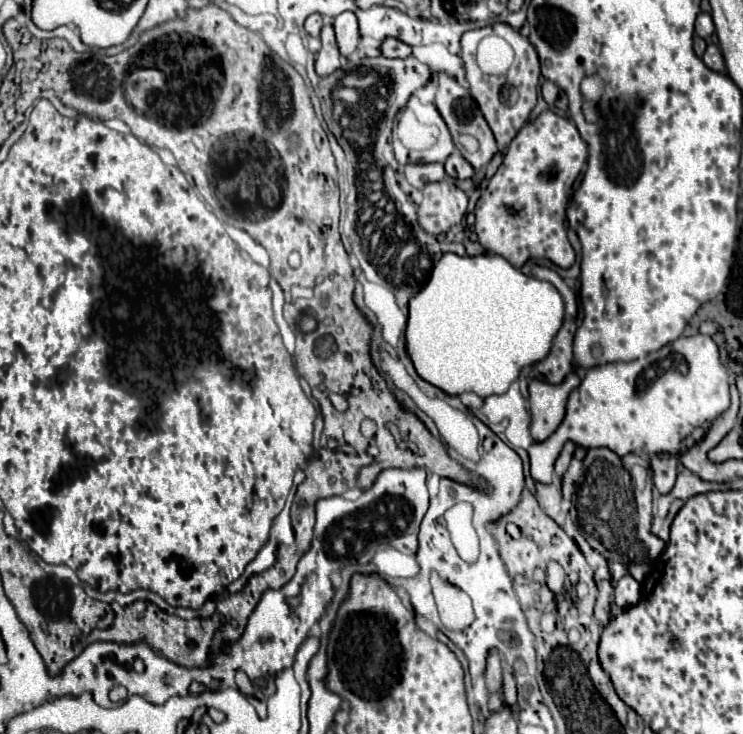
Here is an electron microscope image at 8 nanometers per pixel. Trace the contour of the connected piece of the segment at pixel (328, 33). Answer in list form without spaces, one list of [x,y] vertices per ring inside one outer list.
[[[326,23],[322,27],[322,49],[316,59],[316,73],[320,77],[324,77],[324,75],[330,75],[332,71],[336,71],[338,67],[340,67],[340,51],[336,45],[334,27],[330,23]]]

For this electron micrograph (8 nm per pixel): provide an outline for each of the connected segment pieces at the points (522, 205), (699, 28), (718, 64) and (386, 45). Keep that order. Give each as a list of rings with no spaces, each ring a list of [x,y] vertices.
[[[544,111],[538,119],[528,121],[516,139],[508,145],[508,151],[504,155],[502,165],[498,167],[496,175],[490,179],[486,191],[482,193],[478,205],[476,205],[476,225],[474,231],[478,235],[480,245],[488,253],[496,253],[510,261],[516,269],[522,269],[528,259],[550,259],[554,265],[562,269],[570,269],[576,261],[574,249],[566,235],[566,205],[568,205],[568,193],[580,175],[584,163],[586,163],[588,151],[586,143],[582,141],[576,125],[570,119],[564,119],[552,111]]]
[[[700,13],[698,15],[698,19],[696,19],[696,33],[702,39],[706,39],[706,37],[710,37],[714,33],[714,23],[712,23],[710,13]]]
[[[708,43],[708,49],[706,49],[706,53],[704,53],[702,59],[704,59],[704,63],[708,67],[712,67],[712,71],[724,73],[724,57],[722,57],[720,49],[714,43]]]
[[[384,39],[382,43],[382,55],[384,57],[410,57],[412,55],[412,47],[408,47],[406,43],[402,43],[400,39]]]

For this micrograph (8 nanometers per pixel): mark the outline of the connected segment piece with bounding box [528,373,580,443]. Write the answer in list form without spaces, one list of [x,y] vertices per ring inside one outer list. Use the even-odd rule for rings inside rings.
[[[570,373],[560,385],[550,385],[538,379],[528,383],[530,391],[530,433],[536,443],[546,441],[562,423],[566,415],[566,401],[574,387],[580,385],[580,377]]]

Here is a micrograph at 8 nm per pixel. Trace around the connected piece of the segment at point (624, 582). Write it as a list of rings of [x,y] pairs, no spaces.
[[[626,573],[622,579],[616,581],[614,585],[614,601],[618,607],[628,607],[628,605],[636,605],[640,601],[640,583]]]

